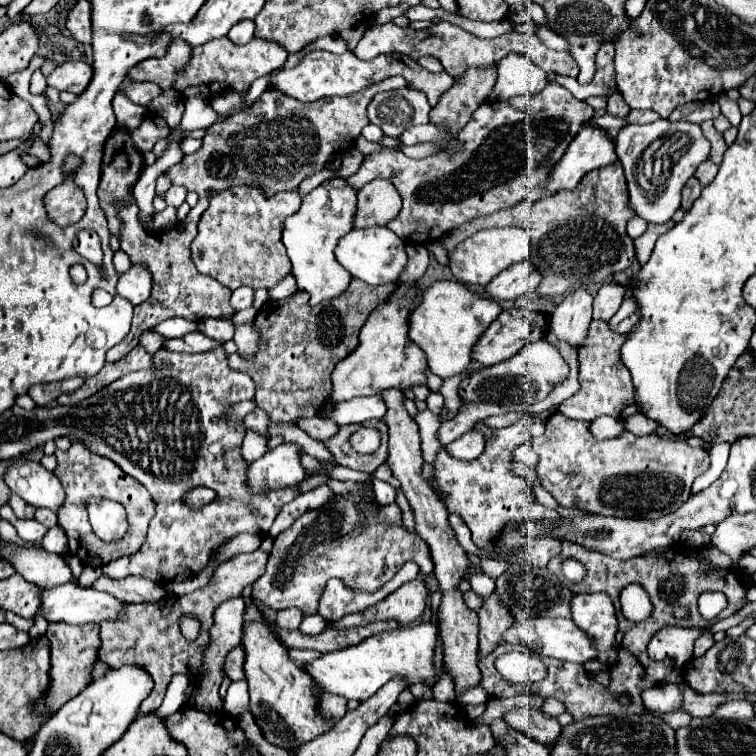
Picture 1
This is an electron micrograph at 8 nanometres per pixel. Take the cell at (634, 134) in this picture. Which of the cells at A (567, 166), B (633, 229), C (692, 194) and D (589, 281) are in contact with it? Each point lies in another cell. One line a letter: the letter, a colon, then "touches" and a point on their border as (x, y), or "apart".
A: touches (615, 150)
B: touches (642, 218)
C: touches (682, 190)
D: touches (626, 187)

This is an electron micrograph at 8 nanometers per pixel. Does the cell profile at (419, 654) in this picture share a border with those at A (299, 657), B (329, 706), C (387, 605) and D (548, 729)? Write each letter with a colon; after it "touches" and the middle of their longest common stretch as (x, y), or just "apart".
A: touches (312, 660)
B: touches (331, 693)
C: touches (407, 625)
D: apart

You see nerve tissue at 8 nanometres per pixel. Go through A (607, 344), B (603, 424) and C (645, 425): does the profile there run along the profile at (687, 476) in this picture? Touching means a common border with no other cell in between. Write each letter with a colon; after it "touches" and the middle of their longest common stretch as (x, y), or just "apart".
A: touches (572, 418)
B: touches (606, 438)
C: touches (638, 435)

